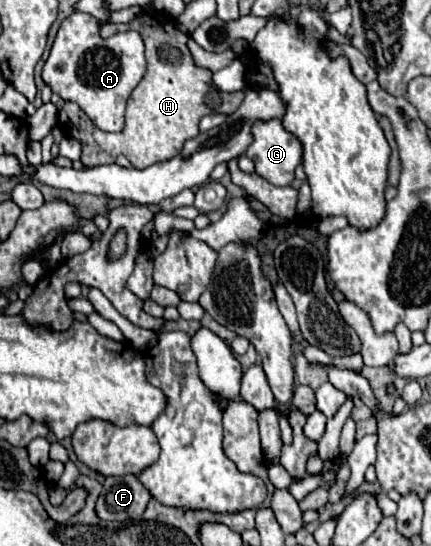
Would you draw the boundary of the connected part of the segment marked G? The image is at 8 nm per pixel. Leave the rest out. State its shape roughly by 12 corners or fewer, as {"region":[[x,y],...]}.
{"region":[[281,120],[255,122],[245,154],[255,172],[289,186],[301,142]]}

